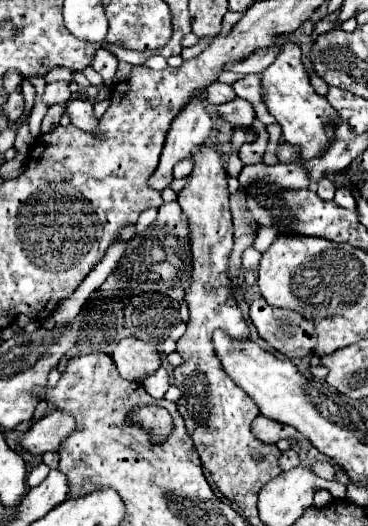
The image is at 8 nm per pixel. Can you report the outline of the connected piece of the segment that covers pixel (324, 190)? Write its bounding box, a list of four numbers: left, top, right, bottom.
[315,178,335,200]

